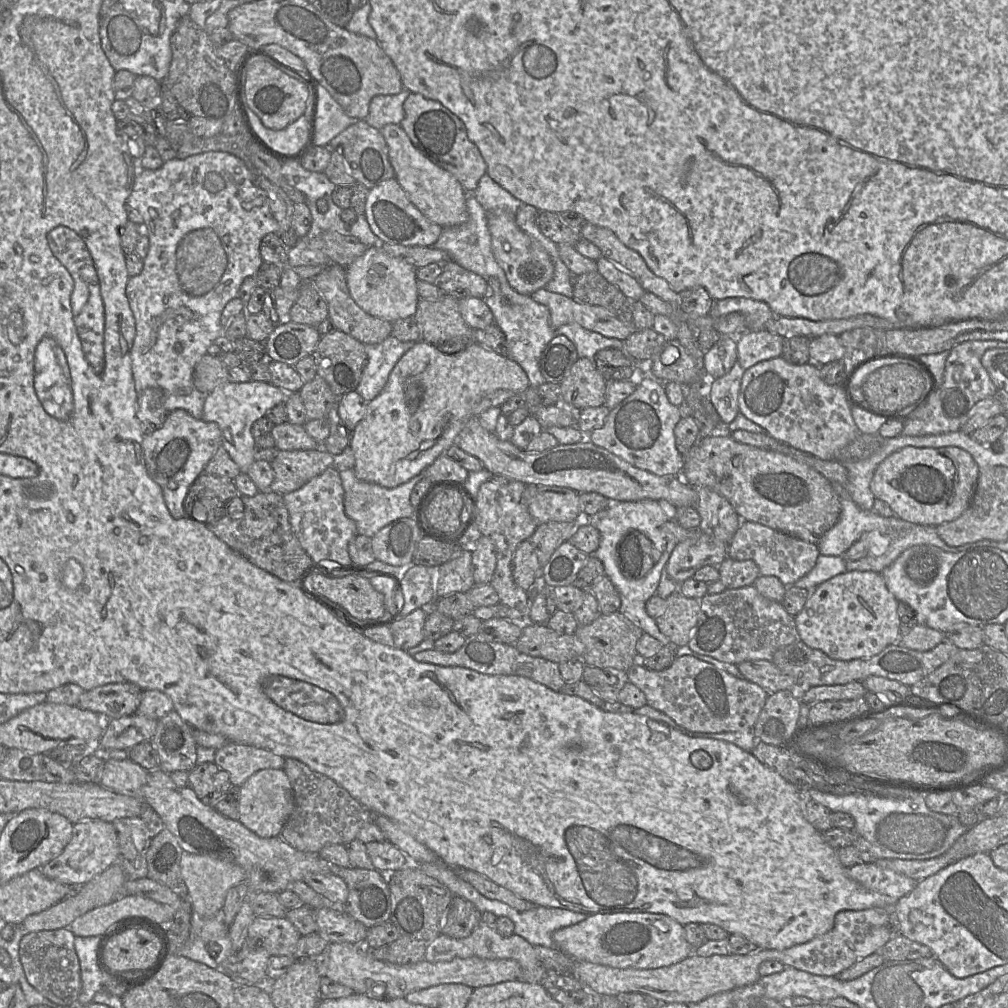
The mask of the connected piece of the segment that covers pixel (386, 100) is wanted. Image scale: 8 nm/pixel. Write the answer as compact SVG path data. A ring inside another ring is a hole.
M403 89L395 95L378 95L371 99L369 113L365 119L370 126L382 129L389 124L400 125L404 119L404 101L411 92Z

